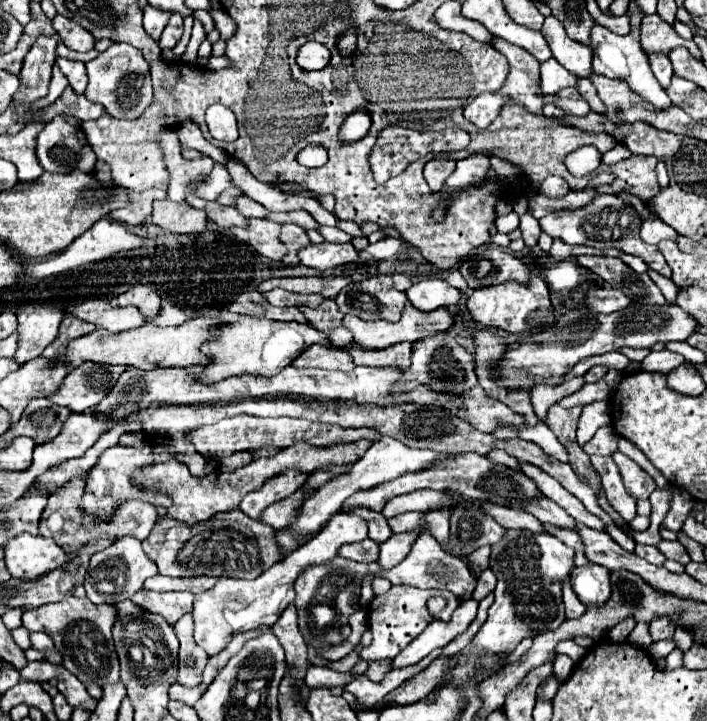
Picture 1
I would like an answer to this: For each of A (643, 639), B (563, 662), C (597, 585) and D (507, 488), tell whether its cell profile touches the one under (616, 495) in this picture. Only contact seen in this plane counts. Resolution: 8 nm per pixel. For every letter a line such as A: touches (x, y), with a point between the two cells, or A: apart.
A: apart
B: apart
C: apart
D: apart

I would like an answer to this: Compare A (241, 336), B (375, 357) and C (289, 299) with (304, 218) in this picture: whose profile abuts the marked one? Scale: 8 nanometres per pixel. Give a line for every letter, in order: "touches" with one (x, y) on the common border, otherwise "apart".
A: apart
B: apart
C: apart

